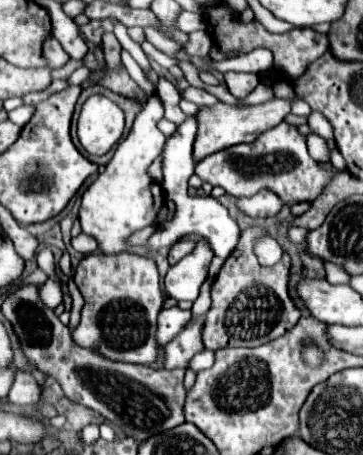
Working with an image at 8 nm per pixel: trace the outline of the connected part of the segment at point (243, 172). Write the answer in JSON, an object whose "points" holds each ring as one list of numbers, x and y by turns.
{"points":[[286,122,262,132,252,144,238,144,210,154,196,164,196,174,212,186,222,186,232,196,252,196,262,188,270,188,286,204,314,200,330,180,330,172,316,166,308,154,306,136]]}

